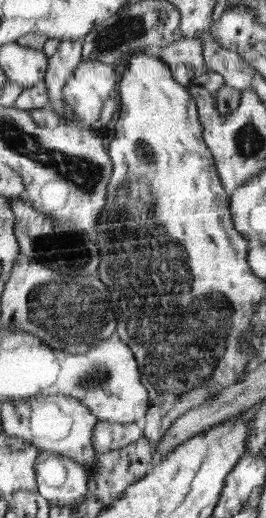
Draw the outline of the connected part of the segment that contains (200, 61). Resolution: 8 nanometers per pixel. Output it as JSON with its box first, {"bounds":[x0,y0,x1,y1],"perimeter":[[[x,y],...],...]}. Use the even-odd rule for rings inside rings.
{"bounds":[158,39,209,75],"perimeter":[[[181,39],[163,47],[158,54],[159,58],[173,68],[178,64],[192,63],[196,66],[196,75],[204,75],[209,68],[205,64],[205,45],[201,39]]]}

